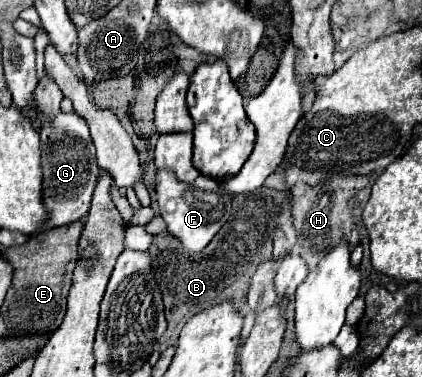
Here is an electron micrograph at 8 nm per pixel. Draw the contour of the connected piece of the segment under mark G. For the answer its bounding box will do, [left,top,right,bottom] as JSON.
[40,112,98,228]

